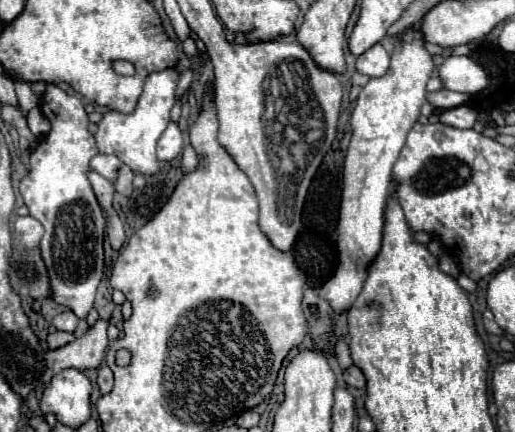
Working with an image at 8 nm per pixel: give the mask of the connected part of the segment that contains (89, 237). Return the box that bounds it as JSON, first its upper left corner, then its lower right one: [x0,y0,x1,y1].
[18,84,106,320]

